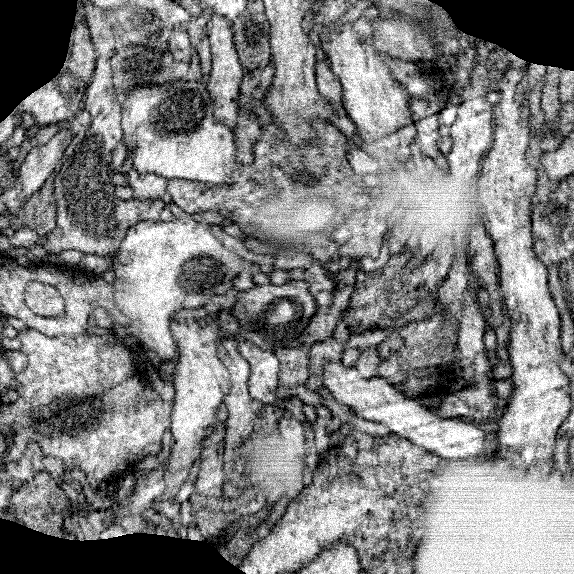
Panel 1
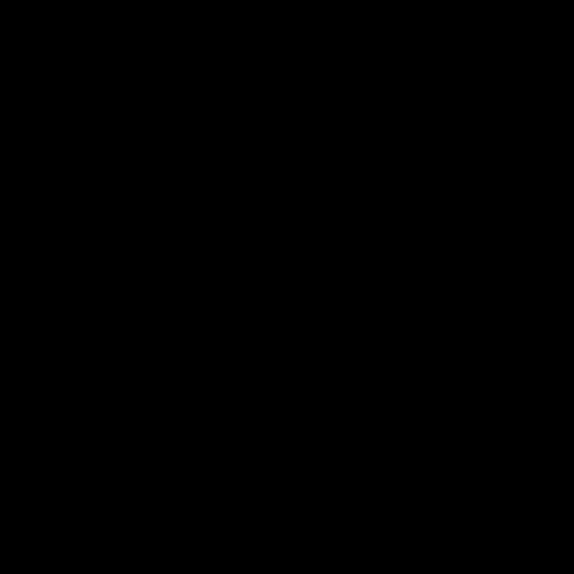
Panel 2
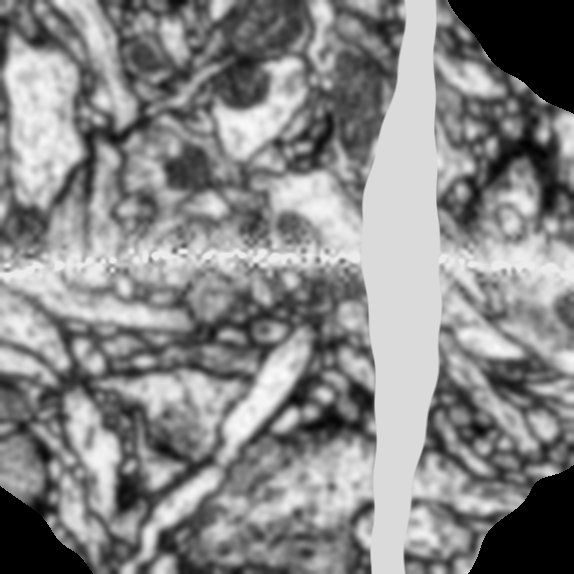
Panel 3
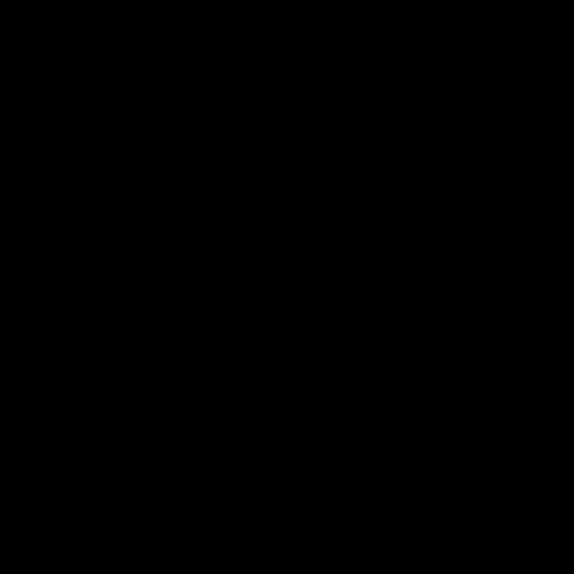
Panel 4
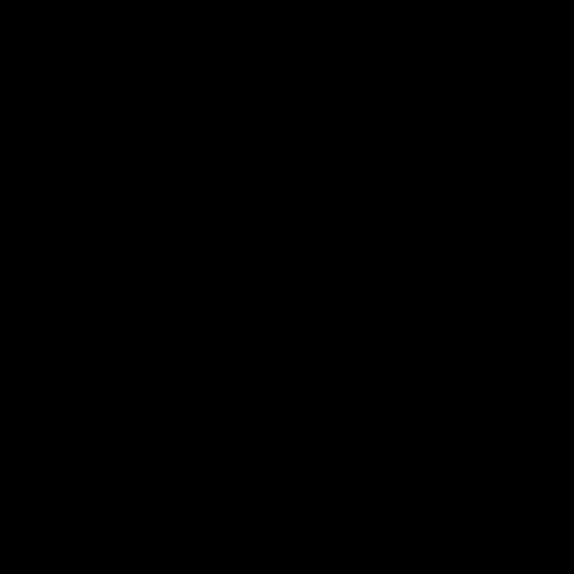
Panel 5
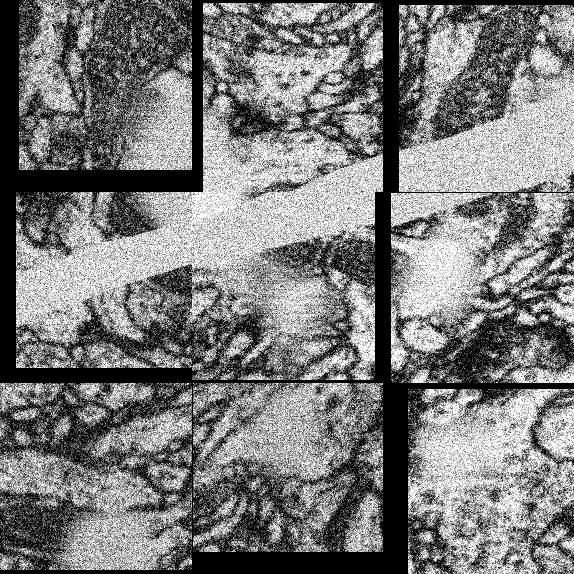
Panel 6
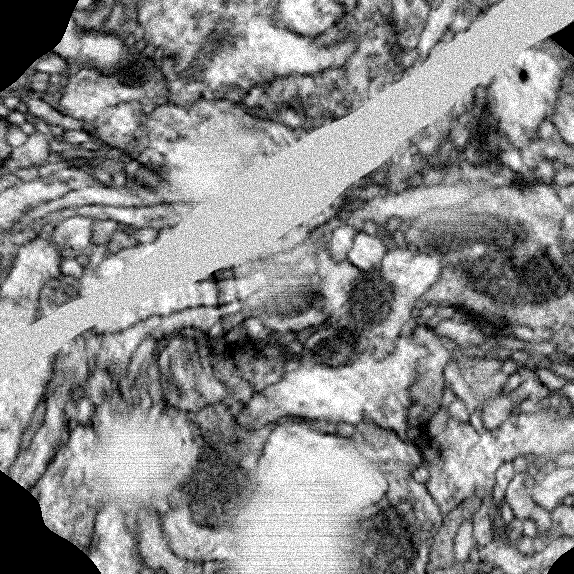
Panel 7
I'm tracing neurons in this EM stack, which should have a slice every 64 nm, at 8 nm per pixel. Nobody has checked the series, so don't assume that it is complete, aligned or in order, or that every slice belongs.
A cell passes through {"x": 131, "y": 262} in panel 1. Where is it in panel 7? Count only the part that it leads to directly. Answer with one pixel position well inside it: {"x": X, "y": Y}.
{"x": 344, "y": 383}

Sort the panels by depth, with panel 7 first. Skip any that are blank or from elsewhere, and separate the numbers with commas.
7, 6, 3, 1

